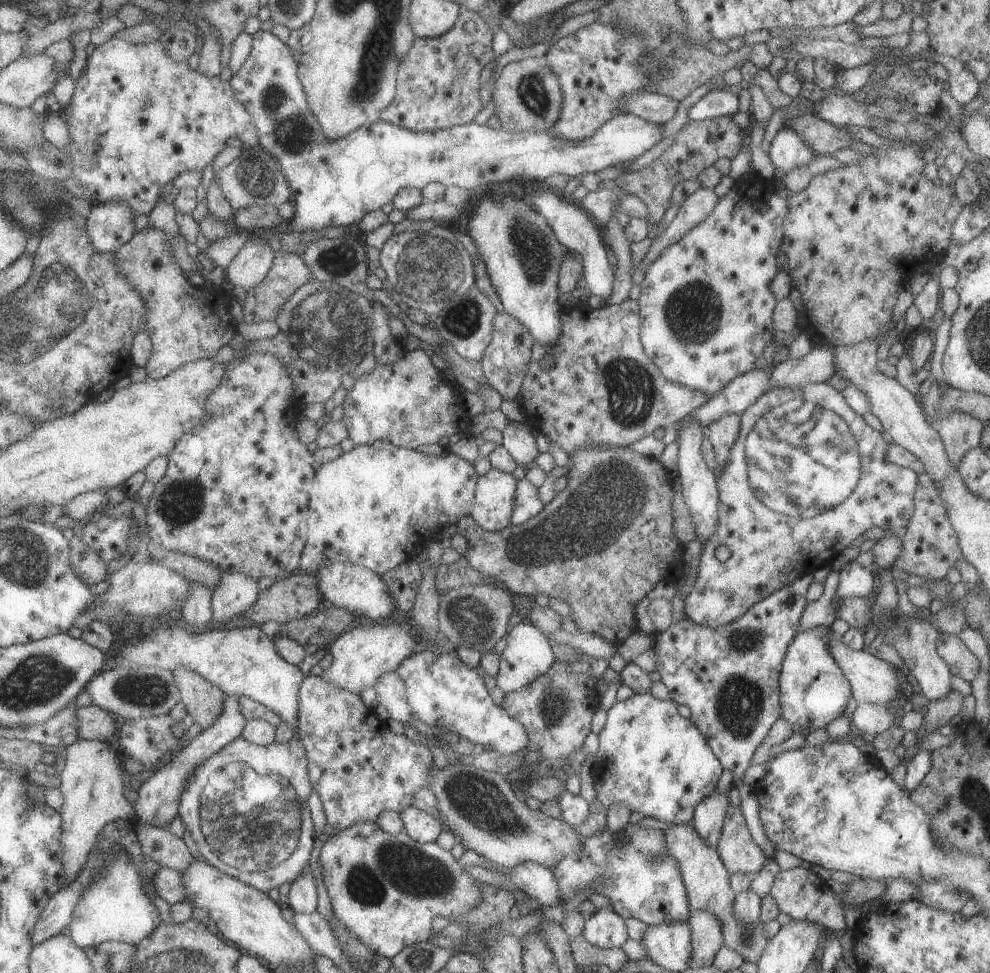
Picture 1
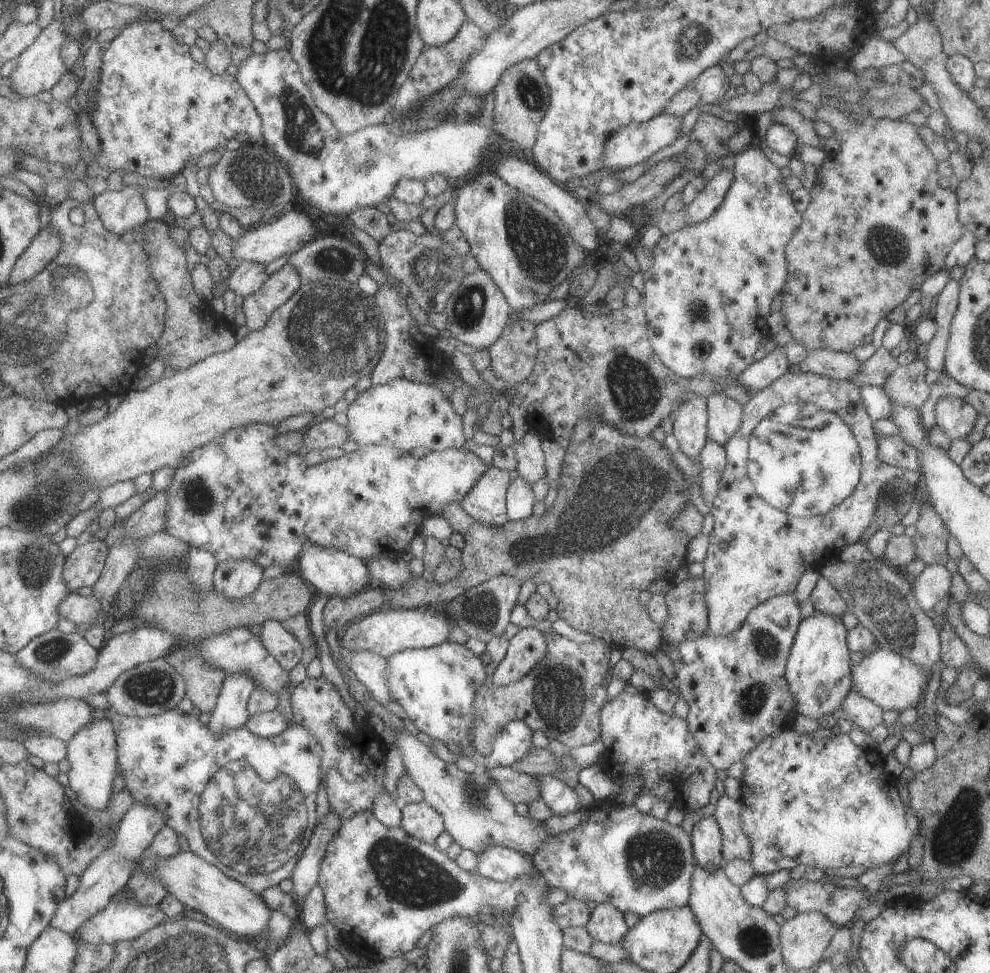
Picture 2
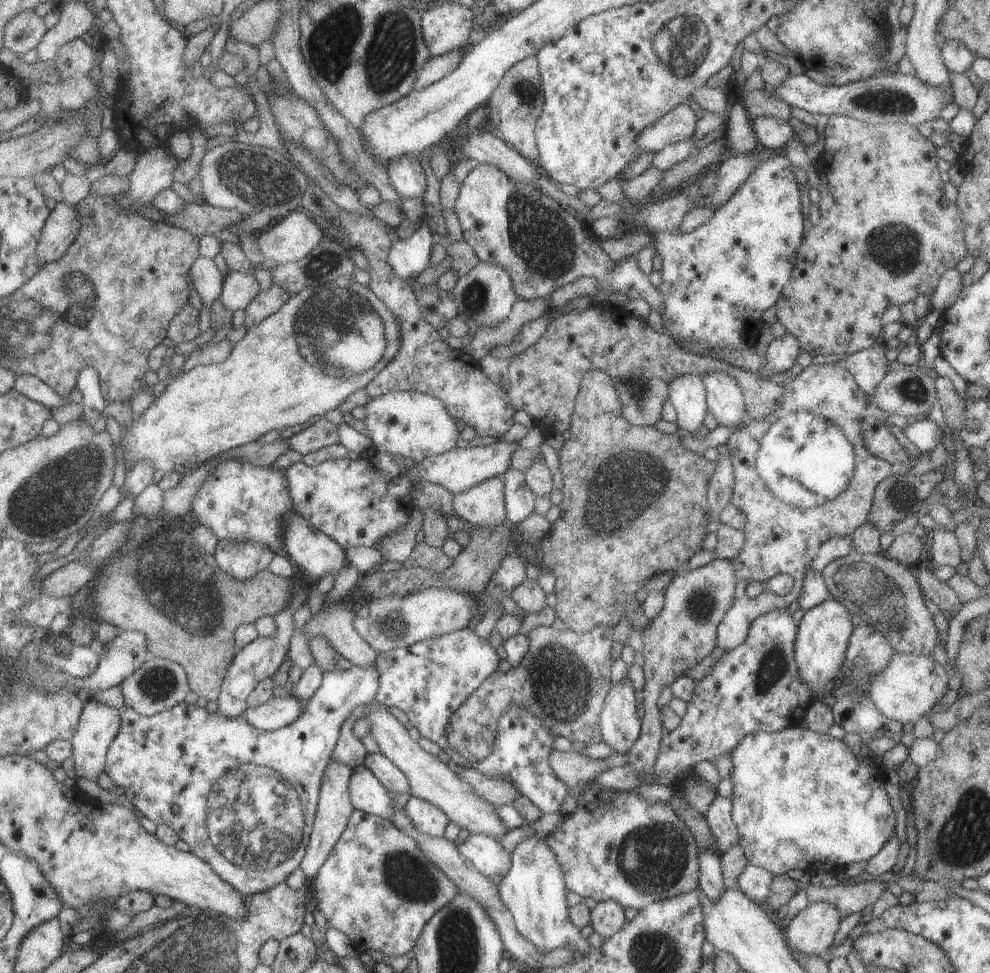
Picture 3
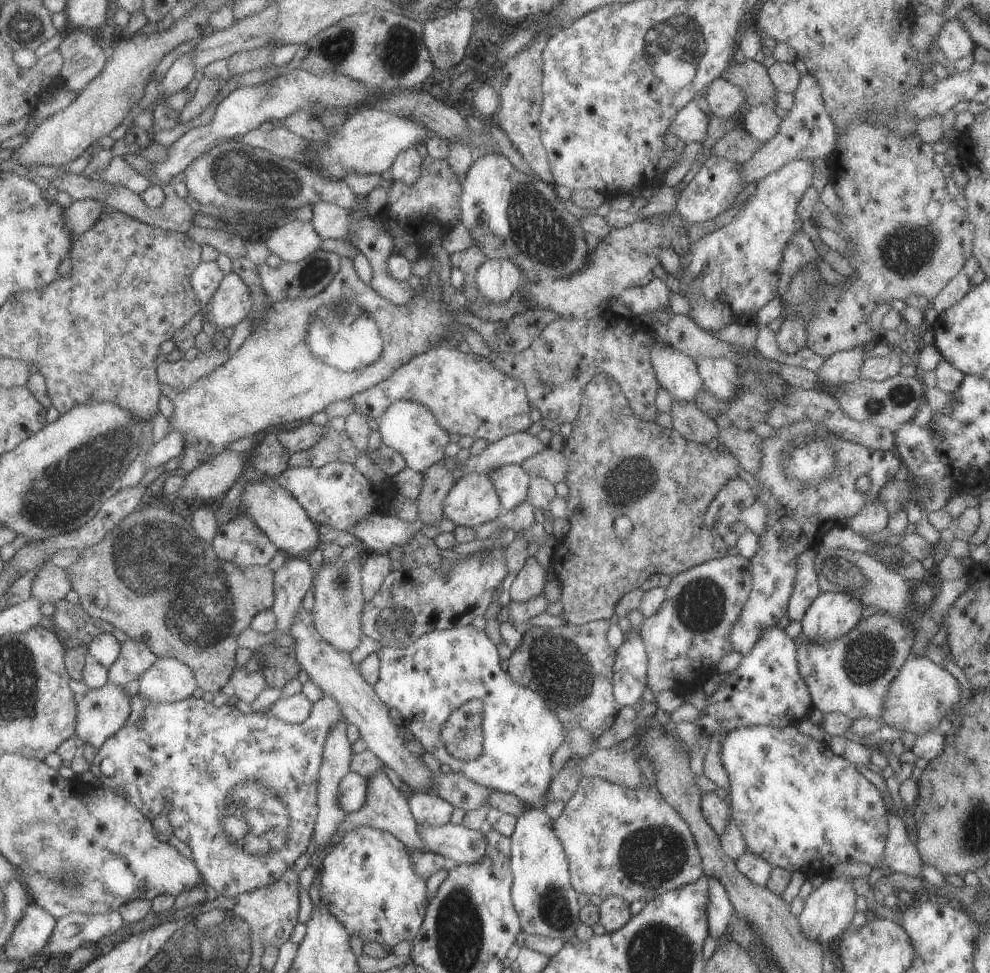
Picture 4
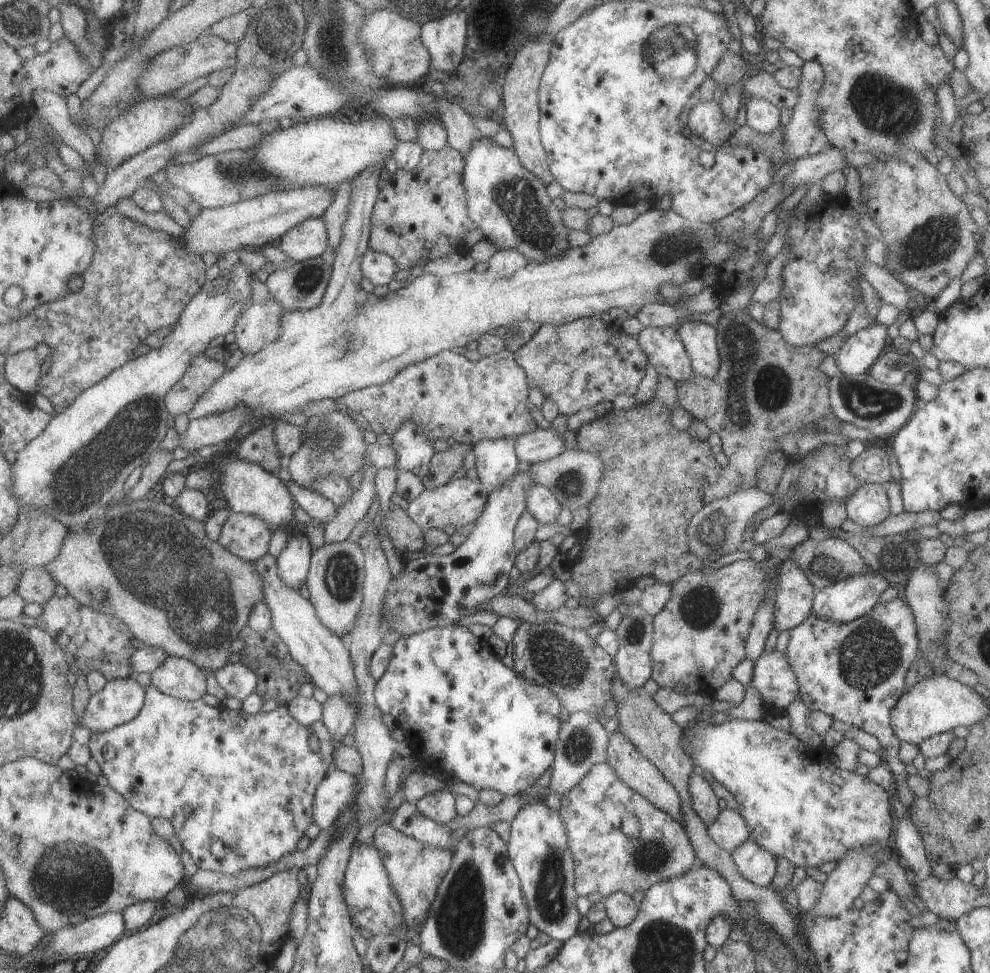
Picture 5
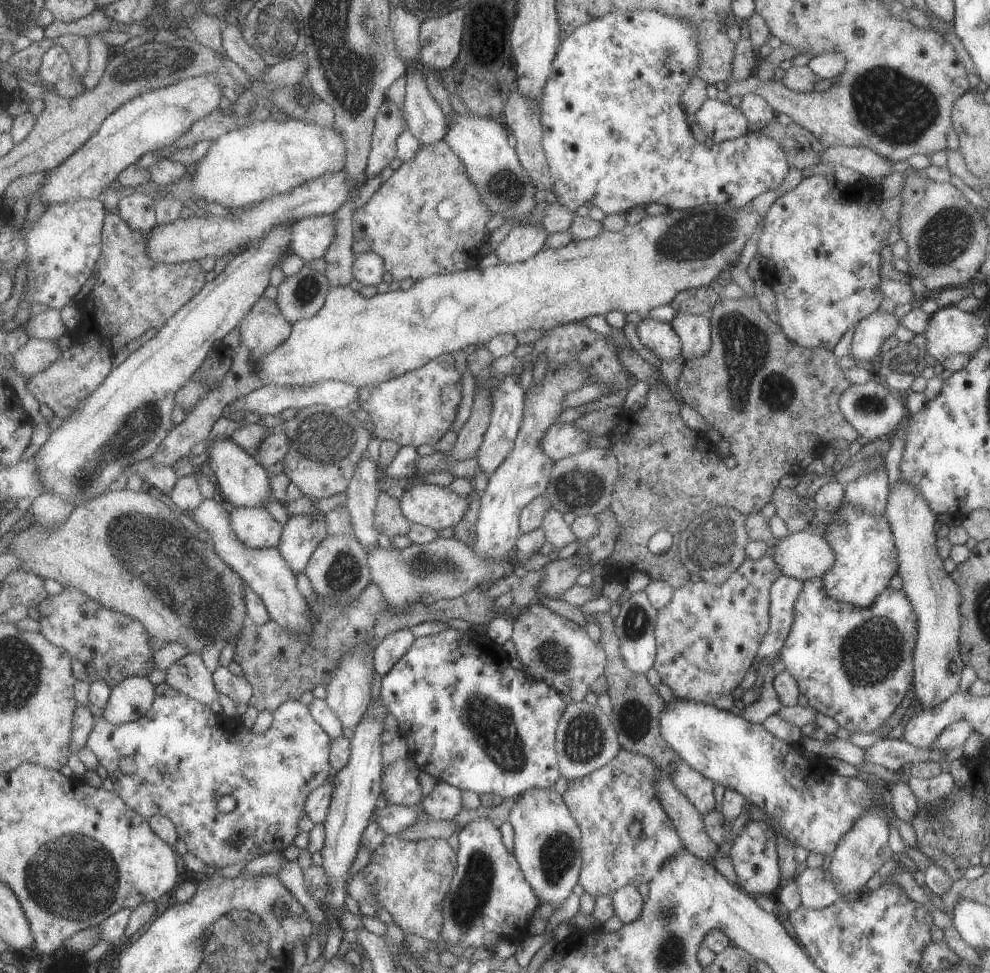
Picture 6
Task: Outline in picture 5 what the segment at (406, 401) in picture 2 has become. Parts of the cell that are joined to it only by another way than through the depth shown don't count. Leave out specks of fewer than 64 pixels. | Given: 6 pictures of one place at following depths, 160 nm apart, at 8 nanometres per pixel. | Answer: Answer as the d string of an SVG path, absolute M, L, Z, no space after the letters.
M404 420L391 435L391 439L391 447L396 454L394 467L398 471L409 471L418 477L425 476L429 472L433 441L417 432L412 421Z

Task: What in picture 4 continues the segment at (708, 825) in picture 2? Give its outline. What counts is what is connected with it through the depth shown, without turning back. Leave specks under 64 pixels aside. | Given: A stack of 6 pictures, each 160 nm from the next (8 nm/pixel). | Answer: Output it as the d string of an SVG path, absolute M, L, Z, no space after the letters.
M705 877L707 882L707 931L708 936L713 939L725 935L727 924L731 922L734 915L733 906L729 902L725 888L721 886L721 882L717 878Z

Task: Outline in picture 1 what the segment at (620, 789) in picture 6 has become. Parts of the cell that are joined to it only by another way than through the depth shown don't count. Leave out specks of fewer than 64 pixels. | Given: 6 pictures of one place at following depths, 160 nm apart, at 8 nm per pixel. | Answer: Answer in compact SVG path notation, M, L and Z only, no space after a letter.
M625 824L623 836L615 842L611 832L603 828L597 836L583 837L581 856L565 856L555 860L553 868L550 868L555 876L555 882L559 886L559 898L561 901L569 900L575 892L581 888L587 888L593 884L593 893L603 894L609 898L613 912L623 919L634 918L649 926L657 926L661 922L683 922L689 918L689 904L677 862L665 848L665 840L661 838L661 830L653 828L641 828L637 824Z

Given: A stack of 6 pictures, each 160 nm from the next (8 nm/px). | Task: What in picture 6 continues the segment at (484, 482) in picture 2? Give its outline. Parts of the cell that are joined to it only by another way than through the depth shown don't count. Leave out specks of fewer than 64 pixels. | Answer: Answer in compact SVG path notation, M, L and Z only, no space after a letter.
M415 485L398 499L401 514L410 522L433 530L453 528L467 508L468 496L457 495L446 486Z

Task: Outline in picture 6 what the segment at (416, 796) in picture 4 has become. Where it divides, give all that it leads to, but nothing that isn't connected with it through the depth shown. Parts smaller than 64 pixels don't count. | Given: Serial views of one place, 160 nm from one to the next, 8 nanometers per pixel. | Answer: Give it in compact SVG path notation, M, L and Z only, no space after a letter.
M437 781L421 803L425 813L436 821L451 821L460 810L462 791L443 781Z

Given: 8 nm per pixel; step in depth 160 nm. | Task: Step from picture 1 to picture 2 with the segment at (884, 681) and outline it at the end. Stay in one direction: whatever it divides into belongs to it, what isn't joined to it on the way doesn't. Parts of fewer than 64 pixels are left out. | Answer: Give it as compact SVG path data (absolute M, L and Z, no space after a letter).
M877 649L869 655L863 656L856 664L849 664L852 687L859 696L871 700L882 711L894 710L901 712L905 708L915 708L917 702L924 698L925 686L929 672L923 672L921 666L911 663L907 658L895 654L893 651Z

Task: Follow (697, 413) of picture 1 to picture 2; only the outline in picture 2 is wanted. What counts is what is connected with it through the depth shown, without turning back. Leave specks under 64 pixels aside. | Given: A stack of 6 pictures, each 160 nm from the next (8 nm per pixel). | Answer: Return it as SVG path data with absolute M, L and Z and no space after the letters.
M781 347L766 353L761 360L749 364L743 372L735 376L737 384L745 386L750 395L772 384L779 376L788 373L790 363Z

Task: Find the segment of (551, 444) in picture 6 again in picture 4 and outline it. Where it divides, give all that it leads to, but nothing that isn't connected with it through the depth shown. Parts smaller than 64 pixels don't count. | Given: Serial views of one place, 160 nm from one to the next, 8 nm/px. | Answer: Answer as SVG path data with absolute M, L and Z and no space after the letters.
M520 431L505 436L497 442L488 443L485 450L478 455L469 454L465 459L458 459L457 463L463 463L462 465L458 465L454 457L444 456L443 466L451 472L451 476L456 481L467 474L486 475L489 470L502 465L521 465L525 458L546 449L537 436Z

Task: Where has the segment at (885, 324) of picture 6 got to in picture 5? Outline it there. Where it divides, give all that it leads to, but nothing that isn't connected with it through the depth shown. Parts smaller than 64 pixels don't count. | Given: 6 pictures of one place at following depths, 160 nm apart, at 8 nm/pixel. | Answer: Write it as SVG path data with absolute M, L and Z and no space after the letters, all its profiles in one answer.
M876 322L859 329L846 338L835 352L836 365L843 375L867 373L888 342L884 324Z

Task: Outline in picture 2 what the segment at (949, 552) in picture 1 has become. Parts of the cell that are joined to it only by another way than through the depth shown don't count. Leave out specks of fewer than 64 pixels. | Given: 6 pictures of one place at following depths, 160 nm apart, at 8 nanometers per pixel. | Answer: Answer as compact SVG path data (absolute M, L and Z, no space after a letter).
M921 480L915 484L915 504L919 506L919 514L915 521L915 534L911 536L915 558L925 566L945 566L949 556L947 538L950 533L939 519L929 503L925 484Z

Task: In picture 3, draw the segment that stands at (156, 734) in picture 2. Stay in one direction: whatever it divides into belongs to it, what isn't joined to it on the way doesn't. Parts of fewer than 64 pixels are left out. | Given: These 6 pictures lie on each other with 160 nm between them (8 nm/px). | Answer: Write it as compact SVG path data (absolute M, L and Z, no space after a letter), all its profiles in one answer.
M373 665L369 667L355 667L349 670L341 670L337 667L331 671L323 671L322 682L315 693L304 704L302 714L292 724L283 726L273 731L263 731L250 726L242 716L225 717L220 713L207 712L205 708L199 708L194 704L180 704L159 712L158 714L143 717L137 714L133 708L123 705L118 709L120 715L120 728L117 735L107 748L103 773L105 773L112 783L121 787L123 797L130 801L143 817L149 819L156 826L165 824L177 834L178 839L184 841L190 852L203 860L214 871L222 882L230 885L234 891L242 896L254 895L274 888L277 884L284 882L289 874L299 867L306 850L306 833L312 830L314 817L316 814L316 803L318 800L319 786L326 765L331 760L333 748L345 720L349 717L352 709L357 706L369 706L373 701L378 690L378 675Z

